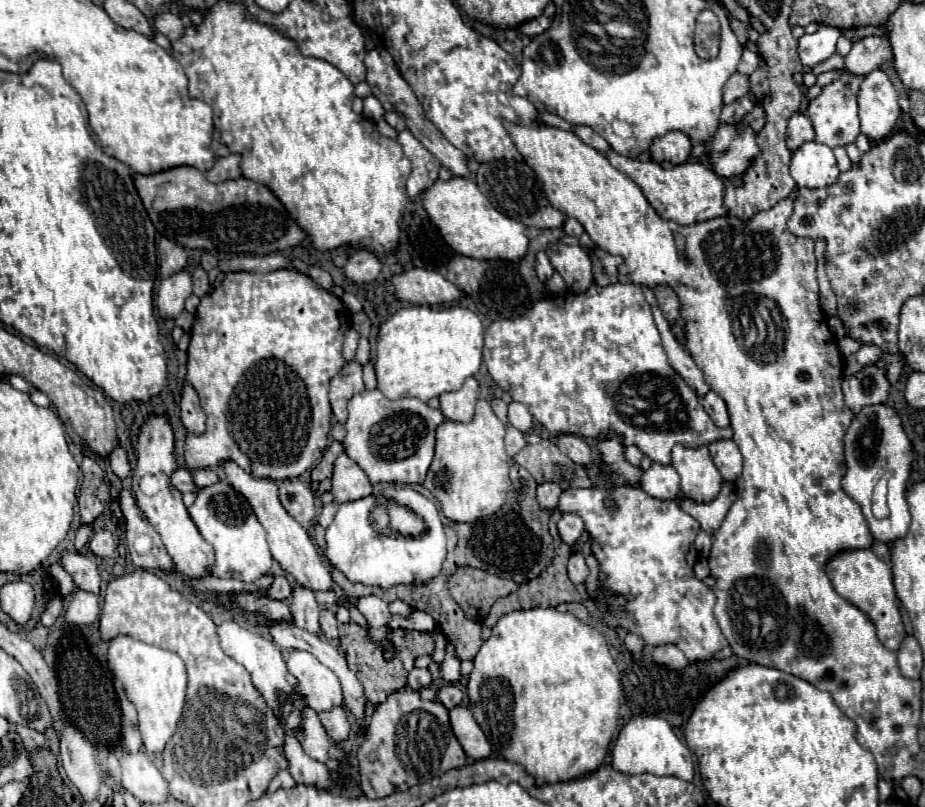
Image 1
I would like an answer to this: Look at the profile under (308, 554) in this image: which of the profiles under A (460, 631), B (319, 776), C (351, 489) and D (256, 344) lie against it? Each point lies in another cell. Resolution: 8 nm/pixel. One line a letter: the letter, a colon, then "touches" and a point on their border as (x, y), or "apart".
A: touches (333, 579)
B: apart
C: apart
D: touches (248, 472)

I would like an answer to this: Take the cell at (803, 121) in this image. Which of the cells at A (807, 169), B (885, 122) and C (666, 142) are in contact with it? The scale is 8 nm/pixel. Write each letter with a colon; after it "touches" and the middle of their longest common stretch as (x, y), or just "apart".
A: touches (802, 144)
B: apart
C: apart

